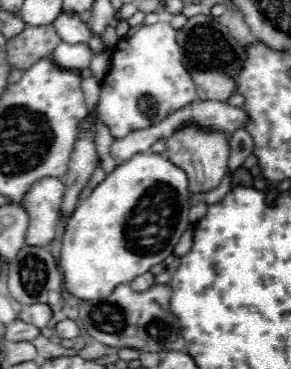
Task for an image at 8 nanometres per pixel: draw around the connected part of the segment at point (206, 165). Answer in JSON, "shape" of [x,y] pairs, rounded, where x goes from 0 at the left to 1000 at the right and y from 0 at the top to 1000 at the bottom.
{"shape":[[[670,333],[622,339],[581,377],[567,377],[567,420],[608,453],[622,453],[649,480],[649,518],[691,523],[739,512],[766,474],[780,469],[780,431],[787,431],[787,360],[698,350]]]}

